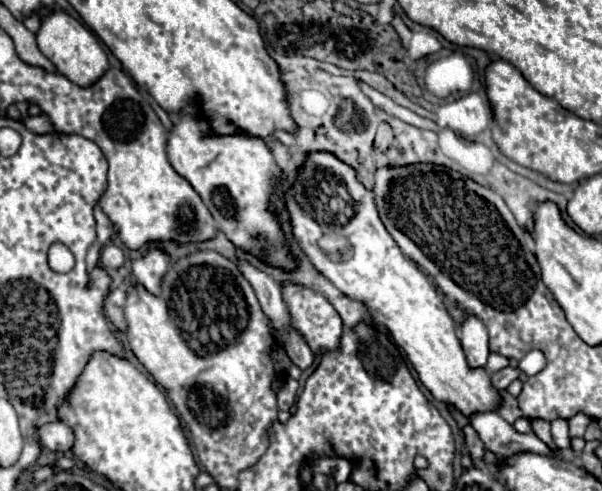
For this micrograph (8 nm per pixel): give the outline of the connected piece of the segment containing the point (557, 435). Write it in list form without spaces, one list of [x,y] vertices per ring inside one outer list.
[[[558,418],[552,422],[552,440],[558,448],[570,448],[570,436],[568,436],[568,422]]]

